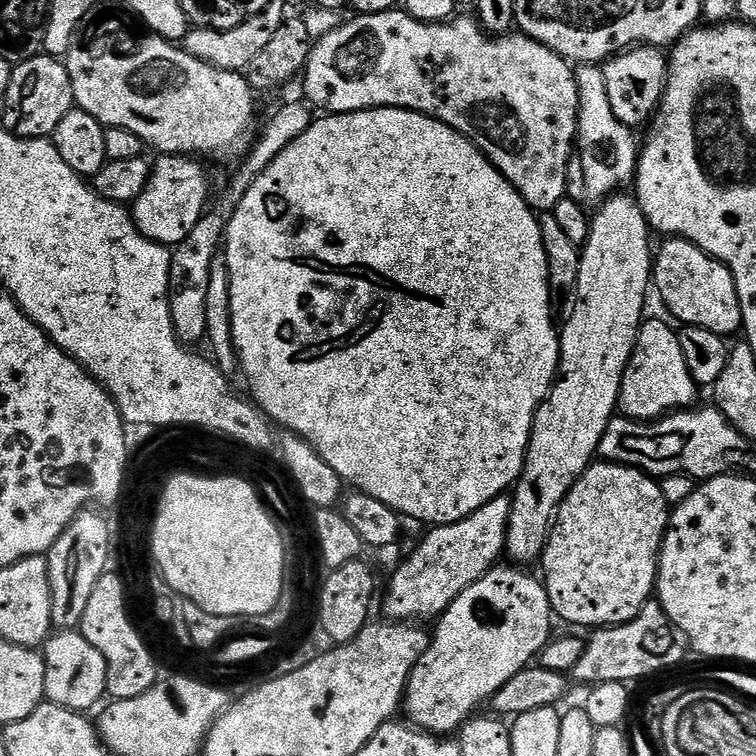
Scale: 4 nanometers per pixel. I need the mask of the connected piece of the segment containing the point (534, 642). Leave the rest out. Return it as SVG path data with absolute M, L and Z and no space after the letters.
M493 566L474 586L462 590L458 598L444 612L443 616L435 621L436 633L431 633L428 648L422 658L414 666L408 679L408 687L404 689L402 712L405 712L407 723L422 732L430 732L441 738L449 734L459 733L460 729L473 719L479 704L487 705L495 692L514 674L529 667L539 657L540 651L548 645L553 637L552 620L554 613L548 592L543 583L531 576L531 571L520 566L500 568Z

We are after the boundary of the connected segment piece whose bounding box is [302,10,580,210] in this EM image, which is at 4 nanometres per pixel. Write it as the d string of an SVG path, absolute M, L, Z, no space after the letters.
M403 10L391 12L373 12L371 14L353 15L353 20L345 19L330 34L326 34L321 40L315 41L312 52L308 56L308 64L302 73L304 80L304 96L313 109L324 114L339 114L341 112L365 112L367 108L405 108L411 112L421 112L424 116L433 116L450 126L458 134L462 134L474 145L478 151L500 173L505 176L522 194L522 198L534 210L551 210L559 200L565 199L568 188L568 159L573 159L574 145L576 142L576 123L578 122L578 86L576 85L576 73L573 65L556 52L551 52L546 46L542 46L537 40L532 40L523 34L490 36L482 29L479 23L471 16L457 15L447 22L428 23L415 20Z

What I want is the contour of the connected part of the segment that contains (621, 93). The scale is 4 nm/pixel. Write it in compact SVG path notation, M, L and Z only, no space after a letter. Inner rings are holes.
M637 46L604 61L606 95L610 97L610 110L614 110L618 122L633 130L639 124L647 125L656 114L660 100L664 97L664 83L668 80L668 56L661 49Z

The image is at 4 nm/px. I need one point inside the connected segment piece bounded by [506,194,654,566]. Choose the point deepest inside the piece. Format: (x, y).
(616, 270)

